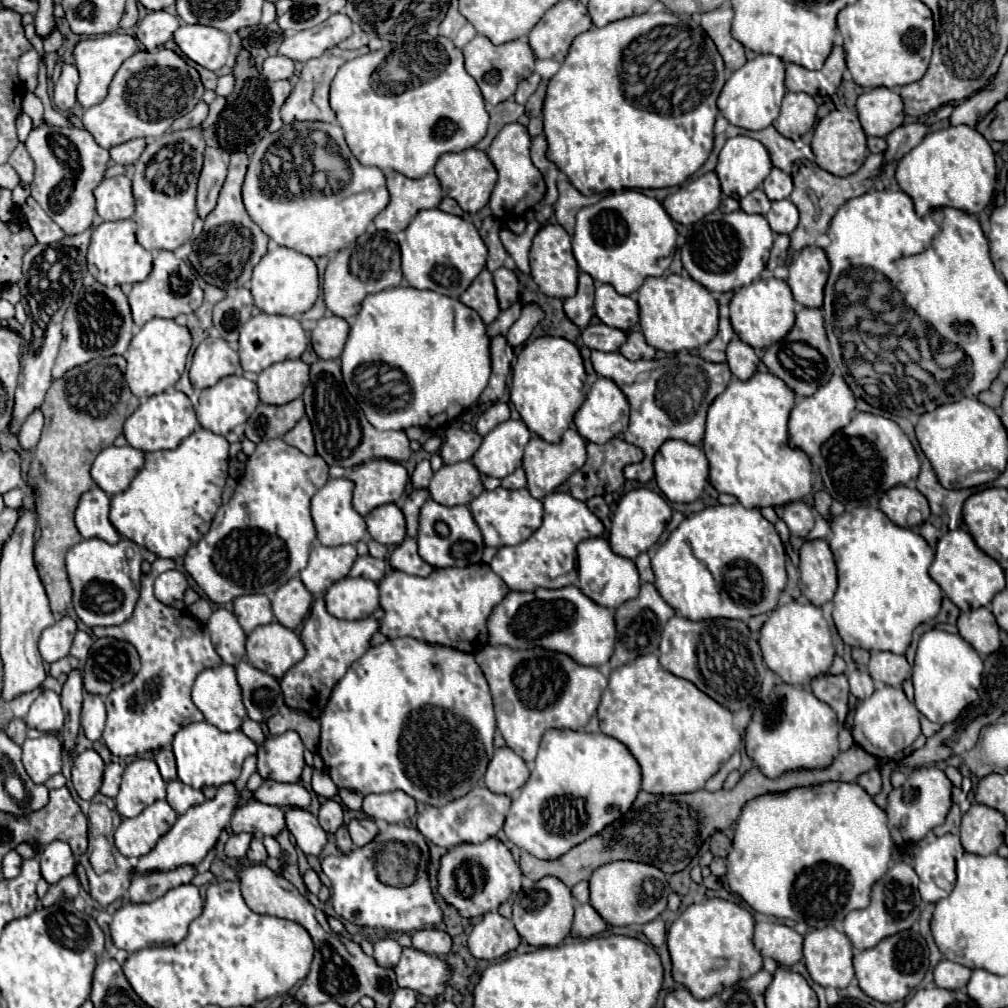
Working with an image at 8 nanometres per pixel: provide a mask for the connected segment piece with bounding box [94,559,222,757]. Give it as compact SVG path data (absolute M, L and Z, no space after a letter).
M156 559L152 563L150 573L142 577L140 601L128 623L122 623L120 627L94 627L96 637L114 637L132 643L142 661L134 679L104 699L108 719L102 737L116 757L142 755L156 747L168 747L180 729L204 721L204 715L190 699L190 691L200 671L222 663L202 621L186 611L168 607L154 597L154 579L174 565L172 559Z

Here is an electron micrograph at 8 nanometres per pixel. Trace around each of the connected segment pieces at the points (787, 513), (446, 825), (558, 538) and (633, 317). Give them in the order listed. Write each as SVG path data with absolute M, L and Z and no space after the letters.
M794 501L794 503L788 503L784 507L784 523L788 525L790 533L794 537L806 537L812 527L814 527L814 515L812 515L812 509L802 503L802 501Z
M474 787L468 795L446 803L444 807L426 807L418 815L418 831L428 843L442 849L452 849L460 843L482 843L484 839L498 835L510 806L510 797L494 795L486 787Z
M554 491L544 497L544 519L540 529L536 529L530 539L516 547L500 547L490 567L504 579L510 591L534 591L536 587L560 589L566 585L576 585L576 545L582 539L602 535L602 531L602 521L590 513L586 503L574 499L570 493Z
M598 285L594 299L596 317L614 329L634 331L638 329L638 303L632 297L618 295L612 285Z

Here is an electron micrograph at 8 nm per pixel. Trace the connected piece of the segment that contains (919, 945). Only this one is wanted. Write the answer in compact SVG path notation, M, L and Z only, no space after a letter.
M904 931L900 935L892 935L882 939L876 947L856 953L854 955L854 969L860 989L880 1001L880 1003L894 1003L904 999L910 989L914 989L928 969L928 945L916 931Z

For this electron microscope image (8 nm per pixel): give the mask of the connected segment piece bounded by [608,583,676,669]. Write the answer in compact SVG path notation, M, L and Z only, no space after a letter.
M642 583L640 587L640 595L636 599L630 599L628 603L620 605L614 613L614 623L616 623L616 645L614 645L614 653L608 661L610 669L628 665L632 661L636 661L640 655L648 655L648 653L656 653L658 645L660 645L660 633L662 627L668 623L668 619L674 615L676 611L656 593L656 587L652 583Z

